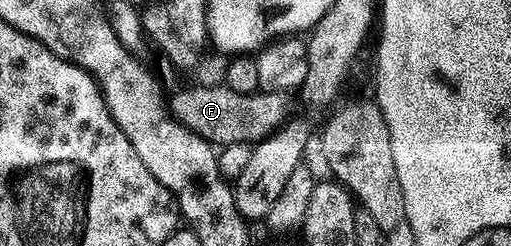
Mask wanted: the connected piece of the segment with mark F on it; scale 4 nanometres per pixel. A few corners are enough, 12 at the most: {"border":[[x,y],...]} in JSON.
{"border":[[225,84],[170,97],[173,120],[212,145],[263,141],[283,94]]}

